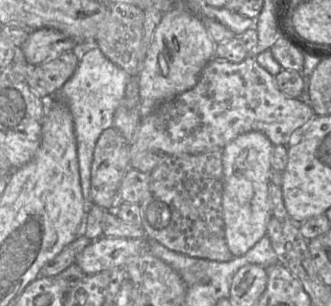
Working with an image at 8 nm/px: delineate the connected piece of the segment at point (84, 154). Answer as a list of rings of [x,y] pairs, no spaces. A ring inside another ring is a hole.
[[[92,43],[80,53],[78,67],[73,76],[52,98],[64,102],[69,108],[74,123],[80,185],[86,204],[91,205],[91,166],[95,145],[102,132],[113,127],[113,116],[121,104],[131,77],[120,67],[108,60]]]

